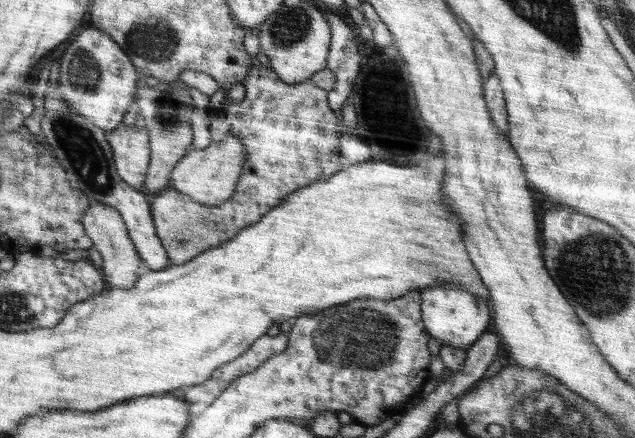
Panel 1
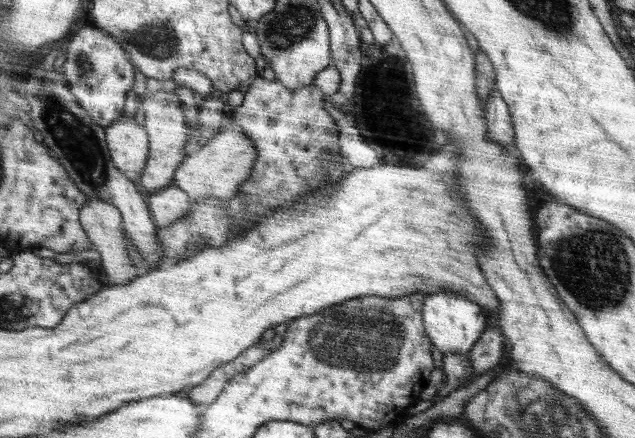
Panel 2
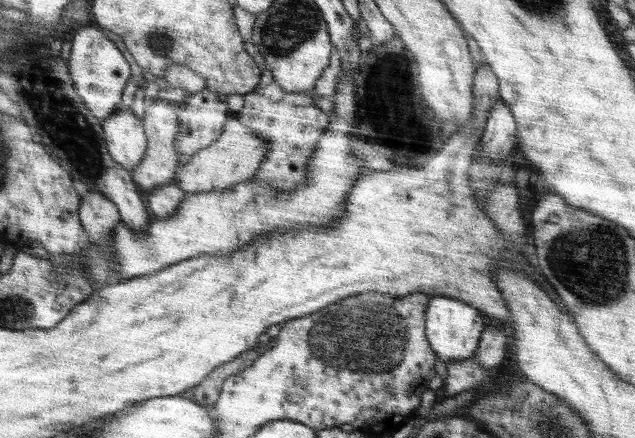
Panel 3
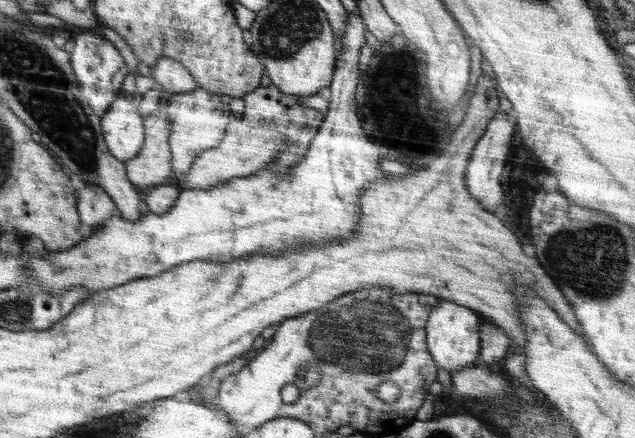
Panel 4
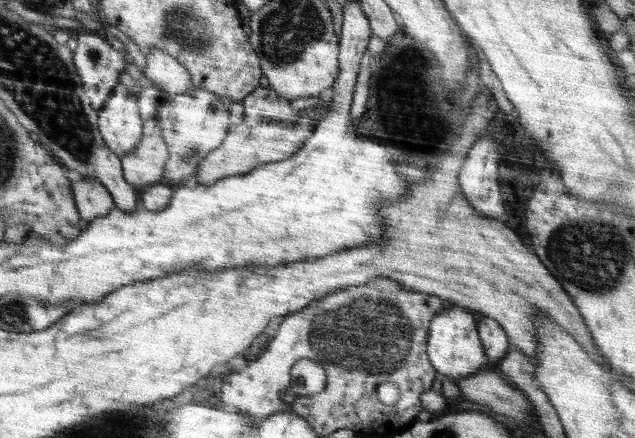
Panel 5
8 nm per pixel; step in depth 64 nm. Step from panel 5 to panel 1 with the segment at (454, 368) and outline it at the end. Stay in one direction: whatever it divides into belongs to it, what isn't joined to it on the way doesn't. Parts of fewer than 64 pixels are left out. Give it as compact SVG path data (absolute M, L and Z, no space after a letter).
M434 285L419 290L421 300L421 317L427 334L438 344L468 349L484 333L490 324L492 308L490 301L474 296L460 285Z

